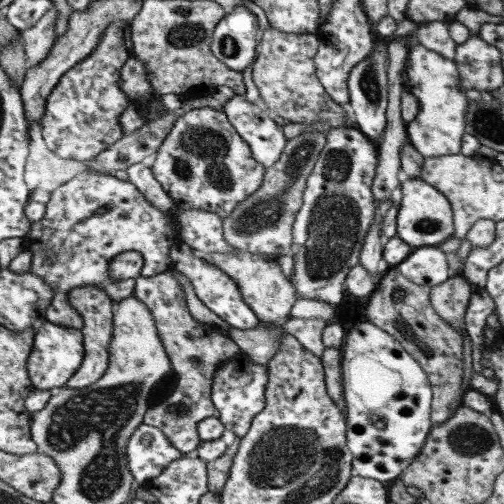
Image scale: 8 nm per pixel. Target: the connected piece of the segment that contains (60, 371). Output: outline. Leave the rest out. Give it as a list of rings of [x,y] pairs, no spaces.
[[[46,320],[35,328],[32,349],[26,358],[28,379],[35,389],[49,390],[65,386],[83,358],[82,334],[75,328],[51,324]]]

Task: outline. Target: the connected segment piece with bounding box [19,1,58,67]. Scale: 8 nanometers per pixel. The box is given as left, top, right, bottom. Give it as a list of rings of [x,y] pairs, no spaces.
[[[53,1],[51,3],[50,9],[37,20],[34,26],[31,26],[29,30],[19,32],[27,63],[30,64],[30,67],[35,66],[45,58],[55,39],[53,27],[55,27],[58,10],[56,4]]]

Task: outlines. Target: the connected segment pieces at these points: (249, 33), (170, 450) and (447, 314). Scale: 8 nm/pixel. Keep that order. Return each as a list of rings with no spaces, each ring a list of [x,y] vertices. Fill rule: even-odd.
[[[241,5],[232,8],[213,30],[211,54],[227,68],[243,72],[256,57],[257,29],[257,18],[251,11]]]
[[[143,423],[129,436],[125,455],[127,469],[140,486],[159,476],[173,460],[187,458],[169,444],[158,428]]]
[[[463,274],[447,277],[441,284],[430,287],[430,305],[438,317],[459,333],[465,329],[463,320],[469,297],[476,291]]]

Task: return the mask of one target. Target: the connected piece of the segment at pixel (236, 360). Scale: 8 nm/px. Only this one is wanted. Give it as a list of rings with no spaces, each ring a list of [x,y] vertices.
[[[240,351],[234,358],[224,360],[212,376],[210,400],[217,411],[217,418],[225,430],[231,431],[235,437],[243,437],[248,432],[251,419],[265,406],[264,390],[267,384],[267,369],[262,364],[253,364]]]

